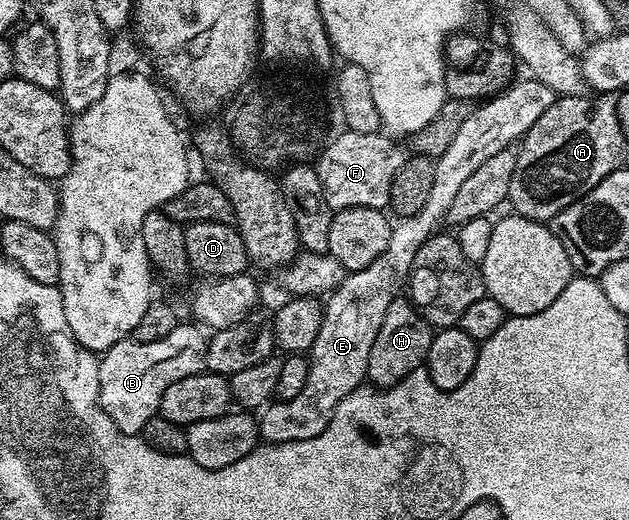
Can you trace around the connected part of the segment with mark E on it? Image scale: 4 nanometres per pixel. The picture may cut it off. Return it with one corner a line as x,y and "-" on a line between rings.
514,81
509,89
474,108
459,128
455,140
451,140
447,152
436,159
435,181
431,183
427,204
423,204
423,209
415,212
415,216
397,218
393,222
391,240
387,240
387,248
383,248
383,256
367,264
367,268
346,273
343,284
328,295
329,303
326,301
323,306
319,336
315,336
313,349
307,354
309,375
303,392
299,392
295,400
274,400
260,411
260,437
266,443
283,444
319,436
319,432
327,428
339,400
352,394
366,381
371,344
375,344
375,336
379,336
379,324
383,324
383,316
387,316
387,308
391,308
393,299
402,293
415,252
419,252
426,240
442,227
447,212
451,212
451,203
455,201
459,187
470,178
475,168
479,168
479,164
524,138
531,124
551,108
555,97
553,90
542,82
528,81

